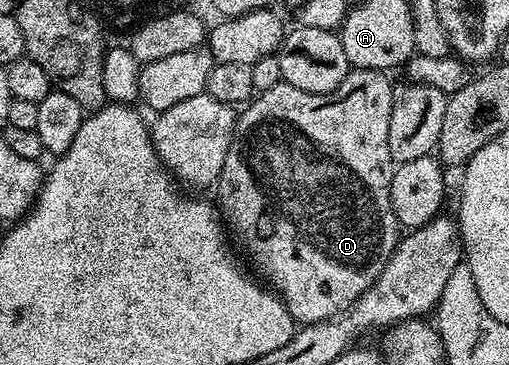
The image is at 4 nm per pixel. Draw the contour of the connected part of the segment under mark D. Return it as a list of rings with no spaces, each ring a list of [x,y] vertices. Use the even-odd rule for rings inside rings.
[[[350,68],[343,83],[339,83],[339,87],[335,87],[335,91],[330,93],[299,91],[299,87],[291,87],[287,82],[280,80],[269,90],[258,92],[240,110],[239,116],[236,118],[233,138],[227,147],[227,155],[223,159],[223,171],[215,182],[219,213],[228,232],[232,236],[233,233],[237,236],[237,241],[245,248],[246,255],[257,264],[258,271],[266,277],[264,280],[267,282],[268,288],[280,297],[294,322],[301,325],[314,325],[320,321],[329,321],[350,309],[373,286],[375,279],[379,279],[387,259],[391,259],[397,246],[399,222],[393,213],[393,204],[391,203],[391,183],[393,182],[395,162],[391,155],[391,147],[387,147],[387,131],[391,123],[395,85],[385,77],[388,76],[380,69]]]

